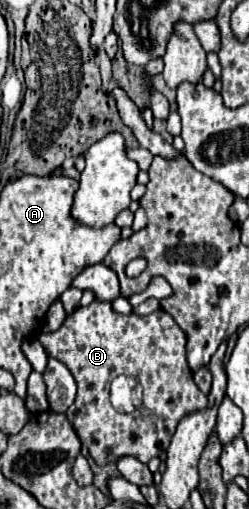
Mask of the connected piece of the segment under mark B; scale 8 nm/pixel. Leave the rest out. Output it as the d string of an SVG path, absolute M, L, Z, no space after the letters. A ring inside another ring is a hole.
M94 300L90 306L78 308L72 314L68 314L60 330L42 334L40 340L50 356L54 356L56 360L68 366L68 370L72 372L78 384L76 400L66 410L66 416L72 422L74 430L78 432L82 446L88 448L90 458L98 466L104 466L110 462L116 464L122 456L134 456L142 464L148 464L150 458L160 456L168 448L170 438L176 430L176 422L180 422L190 412L200 412L208 404L206 394L202 394L198 386L194 384L192 370L186 362L186 334L180 330L180 326L174 322L174 318L168 312L156 310L148 316L138 316L138 314L124 316L124 314L114 312L110 302ZM120 374L134 376L136 380L140 380L144 388L142 406L134 414L120 414L110 404L110 398L108 398L110 384Z

